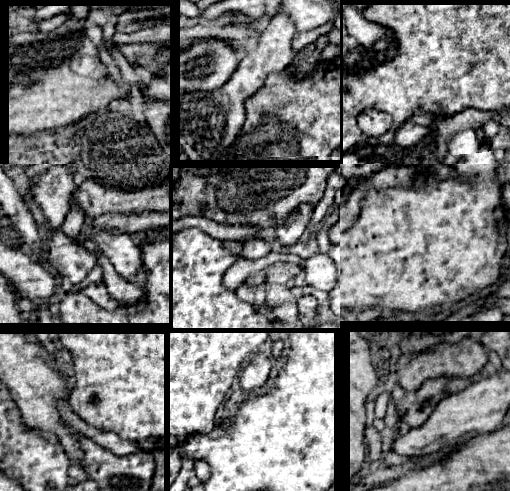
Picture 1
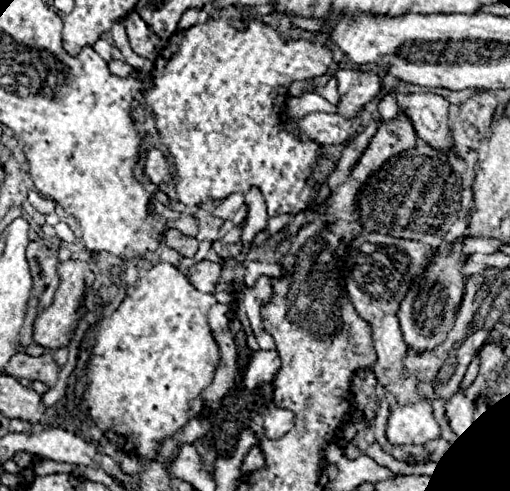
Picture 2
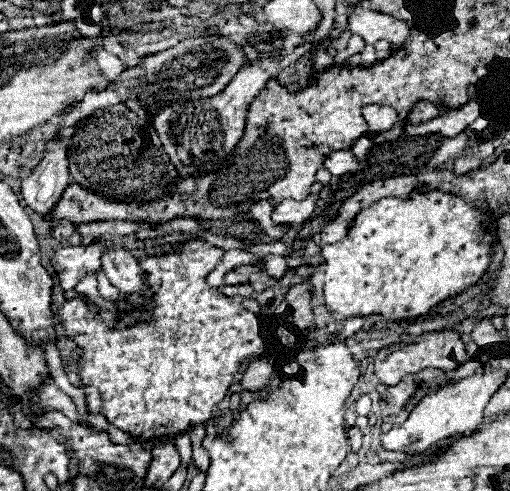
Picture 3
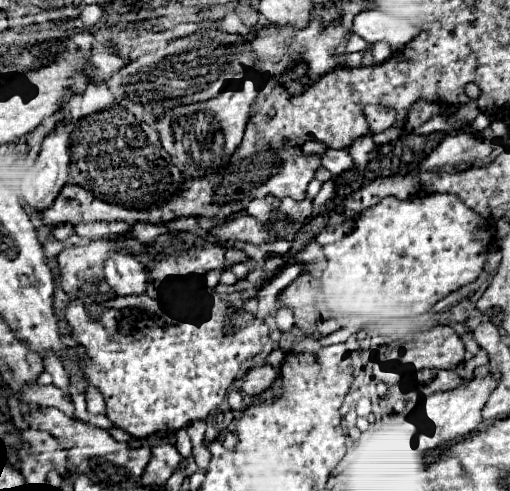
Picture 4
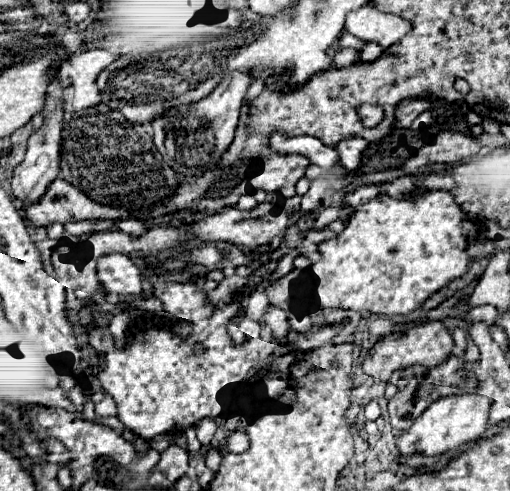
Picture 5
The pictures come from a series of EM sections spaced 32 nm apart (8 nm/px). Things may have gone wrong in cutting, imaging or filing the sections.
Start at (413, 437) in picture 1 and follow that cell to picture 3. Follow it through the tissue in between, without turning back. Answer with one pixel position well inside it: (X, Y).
(453, 412)

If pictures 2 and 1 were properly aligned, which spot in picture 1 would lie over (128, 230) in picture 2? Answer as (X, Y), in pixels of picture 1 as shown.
(323, 359)

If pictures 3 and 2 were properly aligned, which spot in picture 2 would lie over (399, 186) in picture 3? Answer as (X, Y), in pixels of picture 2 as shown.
(211, 395)

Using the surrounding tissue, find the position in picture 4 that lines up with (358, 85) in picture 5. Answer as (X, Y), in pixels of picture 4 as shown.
(367, 88)

